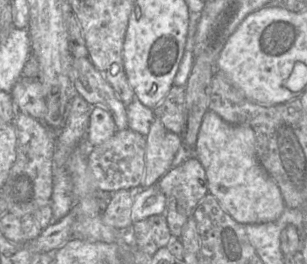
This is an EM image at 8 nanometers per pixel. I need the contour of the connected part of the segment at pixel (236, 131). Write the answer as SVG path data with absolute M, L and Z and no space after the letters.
M208 110L202 120L194 155L202 164L208 192L238 223L263 224L276 221L285 204L277 183L260 164L256 154L256 136L249 125L232 125Z

